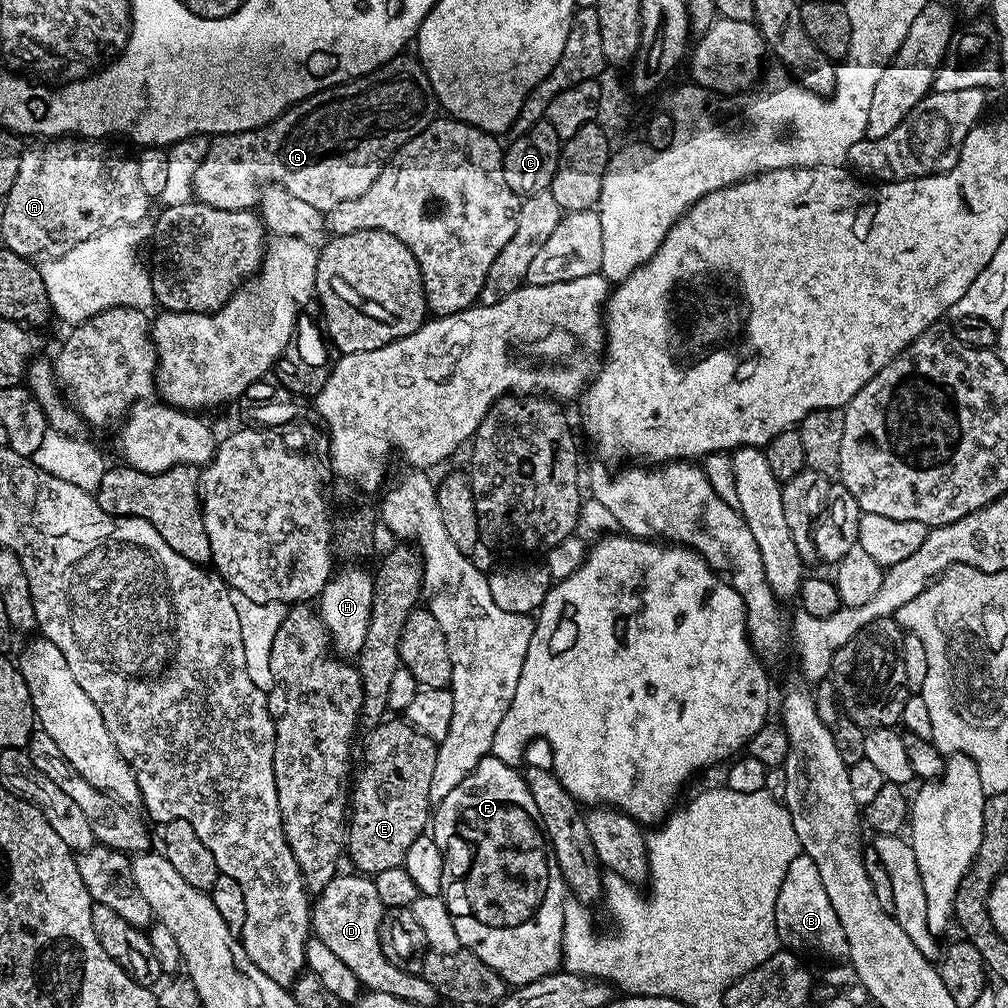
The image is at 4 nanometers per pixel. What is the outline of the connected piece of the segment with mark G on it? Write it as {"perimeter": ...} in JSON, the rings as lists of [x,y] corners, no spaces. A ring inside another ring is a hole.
{"perimeter":[[[401,54],[396,59],[390,60],[388,64],[383,64],[378,70],[374,70],[365,76],[359,76],[357,80],[347,80],[345,84],[336,84],[333,88],[324,88],[321,92],[315,92],[313,96],[307,96],[262,128],[249,128],[246,132],[226,132],[217,135],[209,143],[208,153],[198,166],[198,170],[194,170],[192,194],[199,203],[214,206],[218,210],[242,210],[247,212],[259,205],[261,188],[269,184],[276,184],[279,188],[290,190],[290,194],[294,194],[294,198],[302,198],[302,202],[307,202],[308,205],[314,206],[314,210],[326,214],[330,210],[334,210],[334,206],[340,205],[341,202],[350,202],[350,198],[358,198],[358,194],[366,194],[366,190],[370,190],[370,186],[374,186],[378,174],[384,169],[385,164],[391,160],[393,154],[406,142],[410,142],[410,138],[422,134],[422,130],[426,130],[426,126],[430,126],[432,121],[437,119],[437,116],[436,91],[432,89],[432,83],[426,74],[426,70],[420,65],[419,59],[412,57],[411,60],[408,54]]]}

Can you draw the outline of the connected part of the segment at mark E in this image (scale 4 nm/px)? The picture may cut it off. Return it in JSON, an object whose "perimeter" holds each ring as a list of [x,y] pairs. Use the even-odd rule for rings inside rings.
{"perimeter":[[[404,718],[399,720],[385,719],[367,733],[368,749],[364,752],[364,769],[360,772],[360,777],[355,777],[354,787],[350,792],[350,819],[346,824],[346,856],[352,859],[351,867],[360,874],[375,874],[382,870],[389,870],[391,867],[403,865],[406,854],[414,840],[426,832],[430,824],[430,813],[433,811],[433,804],[430,802],[430,777],[434,775],[434,762],[436,761],[436,741],[420,733],[414,725],[409,724]]]}

